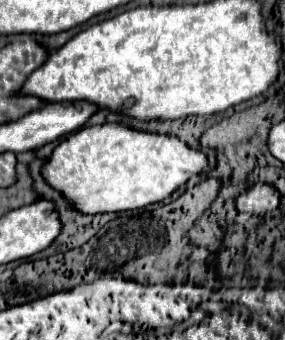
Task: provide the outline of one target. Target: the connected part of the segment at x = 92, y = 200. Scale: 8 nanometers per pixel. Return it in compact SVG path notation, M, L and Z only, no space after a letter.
M122 122L88 126L70 134L50 156L42 174L80 212L120 212L162 202L208 166L202 150L190 148L174 134L130 128Z

